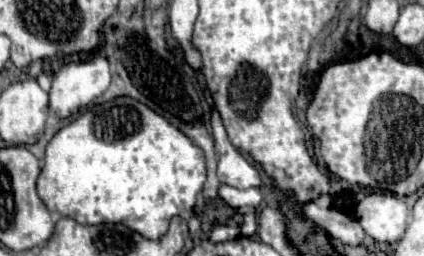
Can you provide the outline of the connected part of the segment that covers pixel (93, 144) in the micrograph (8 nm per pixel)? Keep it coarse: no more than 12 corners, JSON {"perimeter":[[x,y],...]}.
{"perimeter":[[135,98],[47,144],[37,192],[79,224],[159,240],[203,150]]}

